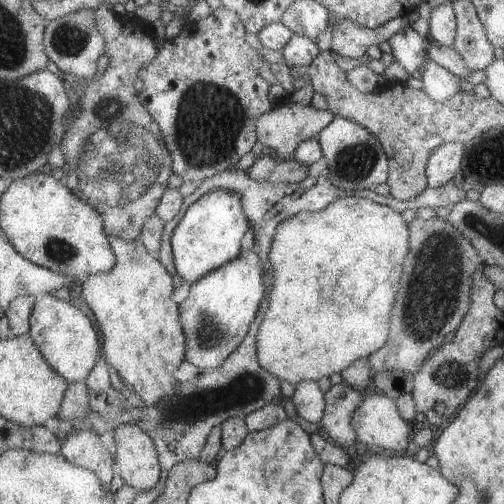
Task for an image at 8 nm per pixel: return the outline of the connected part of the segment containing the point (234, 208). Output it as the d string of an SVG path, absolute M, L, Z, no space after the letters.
M216 188L193 200L193 204L185 211L174 230L172 238L176 267L181 278L193 284L241 255L241 240L243 234L249 232L249 228L252 228L250 218L239 193Z

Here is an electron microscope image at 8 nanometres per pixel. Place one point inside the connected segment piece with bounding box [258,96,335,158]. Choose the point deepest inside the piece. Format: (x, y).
(282, 129)

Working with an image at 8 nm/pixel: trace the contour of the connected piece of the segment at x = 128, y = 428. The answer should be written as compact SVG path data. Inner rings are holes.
M131 423L119 425L113 430L113 434L117 446L117 469L123 482L134 487L136 491L150 491L151 488L155 488L162 479L162 464L154 438Z

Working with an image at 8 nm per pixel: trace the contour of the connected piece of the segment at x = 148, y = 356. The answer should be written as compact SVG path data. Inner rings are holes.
M114 237L112 244L118 262L109 272L82 279L81 298L87 302L99 326L103 328L102 350L105 360L126 384L132 386L133 392L141 397L146 405L157 407L162 400L169 399L178 392L180 382L175 372L185 362L188 349L186 331L181 320L181 308L173 302L173 276L141 239L128 241Z

